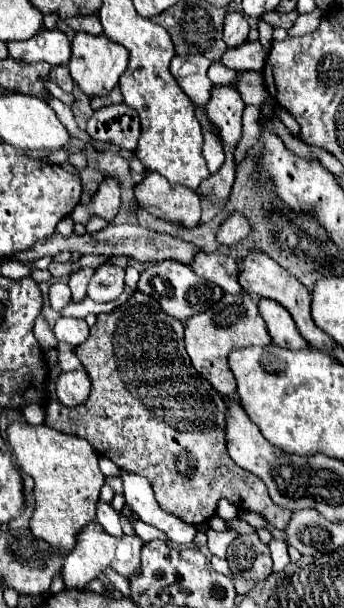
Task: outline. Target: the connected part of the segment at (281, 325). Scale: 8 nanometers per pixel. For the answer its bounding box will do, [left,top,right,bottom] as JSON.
[259,299,309,351]

